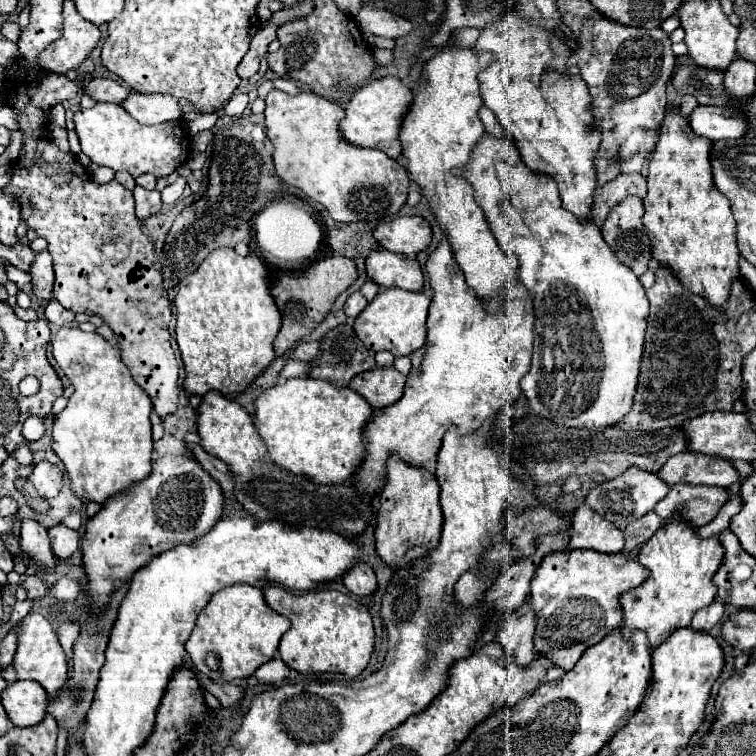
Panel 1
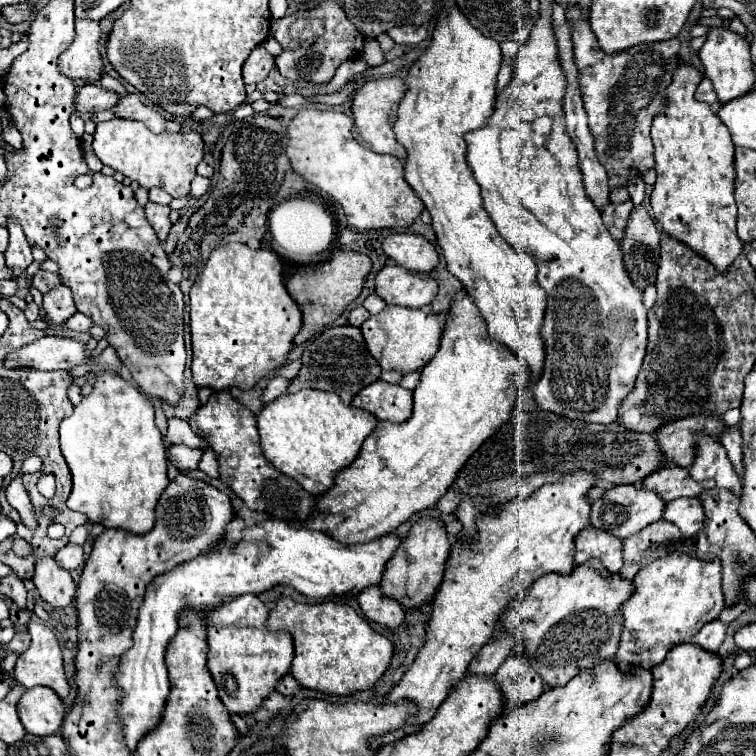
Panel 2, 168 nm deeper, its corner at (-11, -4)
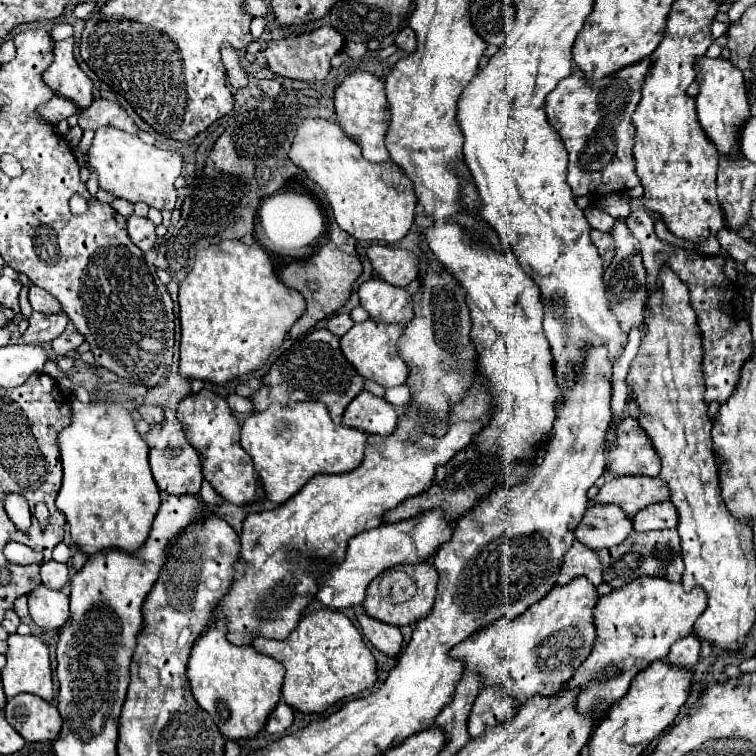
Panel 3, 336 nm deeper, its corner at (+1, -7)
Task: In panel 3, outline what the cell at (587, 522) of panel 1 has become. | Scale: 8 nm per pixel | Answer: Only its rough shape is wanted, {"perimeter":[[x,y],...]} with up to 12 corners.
{"perimeter":[[578,539],[564,555],[558,585],[584,575],[602,583],[600,557]]}

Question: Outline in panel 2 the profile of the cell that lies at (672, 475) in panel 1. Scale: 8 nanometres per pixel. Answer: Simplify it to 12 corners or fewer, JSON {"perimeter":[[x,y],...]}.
{"perimeter":[[660,468],[640,482],[664,502],[692,498],[704,484],[682,468]]}

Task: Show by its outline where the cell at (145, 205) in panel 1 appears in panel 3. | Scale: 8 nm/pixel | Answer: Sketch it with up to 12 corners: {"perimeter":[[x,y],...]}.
{"perimeter":[[130,215],[128,235],[148,251],[156,243],[156,225],[148,217]]}

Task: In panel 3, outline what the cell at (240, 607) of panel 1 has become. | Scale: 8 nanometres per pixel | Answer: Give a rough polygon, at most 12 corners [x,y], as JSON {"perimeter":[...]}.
{"perimeter":[[220,617],[194,643],[188,681],[220,733],[254,737],[284,667],[228,641]]}

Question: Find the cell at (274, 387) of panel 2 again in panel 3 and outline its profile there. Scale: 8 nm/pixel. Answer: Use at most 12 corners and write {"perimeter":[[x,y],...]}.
{"perimeter":[[230,395],[226,401],[234,411],[250,413],[252,399]]}

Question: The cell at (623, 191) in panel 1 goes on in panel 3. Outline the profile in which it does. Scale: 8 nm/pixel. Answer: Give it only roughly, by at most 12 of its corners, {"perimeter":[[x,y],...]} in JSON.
{"perimeter":[[592,229],[592,243],[598,247],[604,263],[614,257],[612,233]]}

